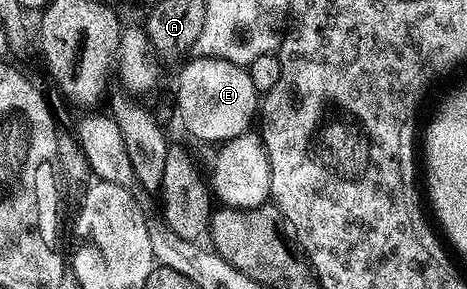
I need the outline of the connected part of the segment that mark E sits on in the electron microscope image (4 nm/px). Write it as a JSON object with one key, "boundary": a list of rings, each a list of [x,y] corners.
{"boundary":[[[197,56],[188,62],[176,80],[176,108],[180,111],[185,130],[196,140],[209,140],[212,146],[219,146],[225,140],[238,138],[249,131],[258,116],[258,93],[254,90],[254,82],[250,82],[247,67],[213,56]]]}

